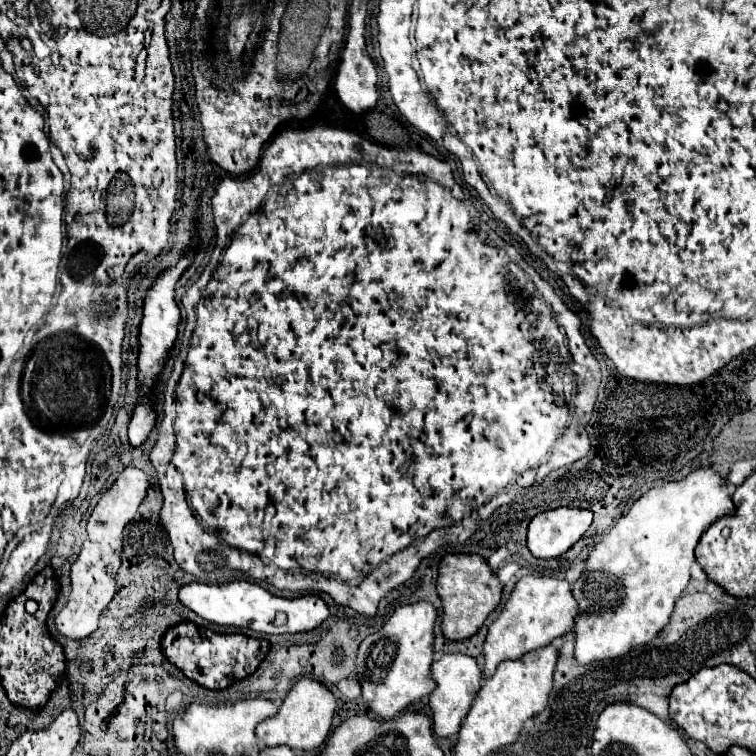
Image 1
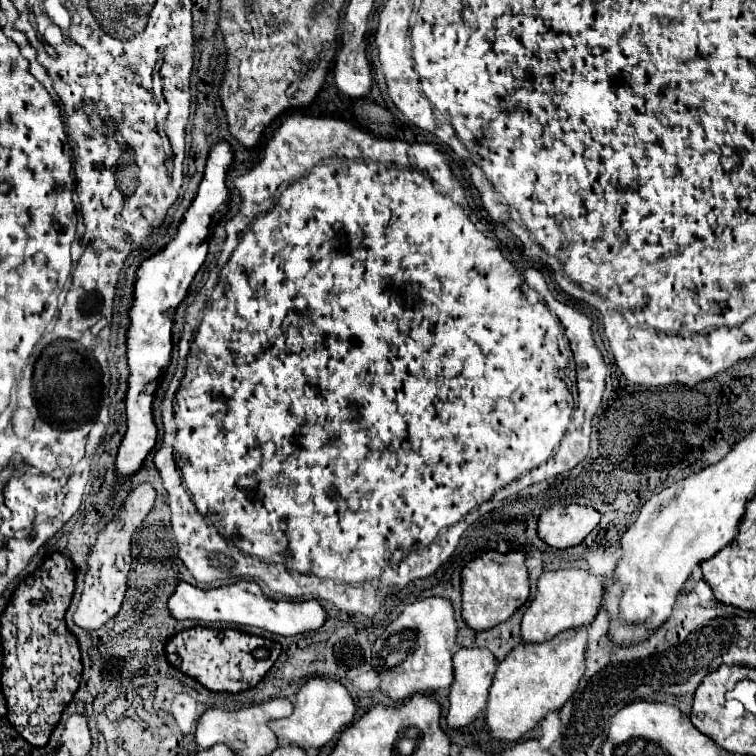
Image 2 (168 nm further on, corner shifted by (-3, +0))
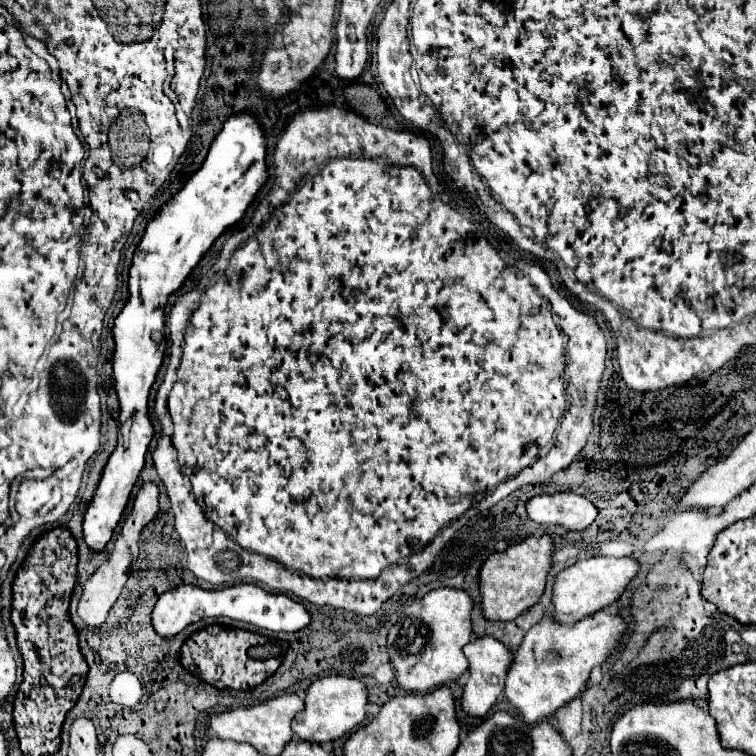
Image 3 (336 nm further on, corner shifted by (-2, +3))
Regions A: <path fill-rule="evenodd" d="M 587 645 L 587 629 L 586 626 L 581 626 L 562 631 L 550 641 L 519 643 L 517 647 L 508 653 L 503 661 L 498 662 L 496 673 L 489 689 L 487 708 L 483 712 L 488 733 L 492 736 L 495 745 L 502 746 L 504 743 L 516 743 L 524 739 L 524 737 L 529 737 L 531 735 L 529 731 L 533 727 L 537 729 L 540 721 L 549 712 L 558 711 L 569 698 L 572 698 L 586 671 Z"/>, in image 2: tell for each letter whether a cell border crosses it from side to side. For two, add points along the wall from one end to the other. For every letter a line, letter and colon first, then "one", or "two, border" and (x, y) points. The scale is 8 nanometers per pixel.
A: one

